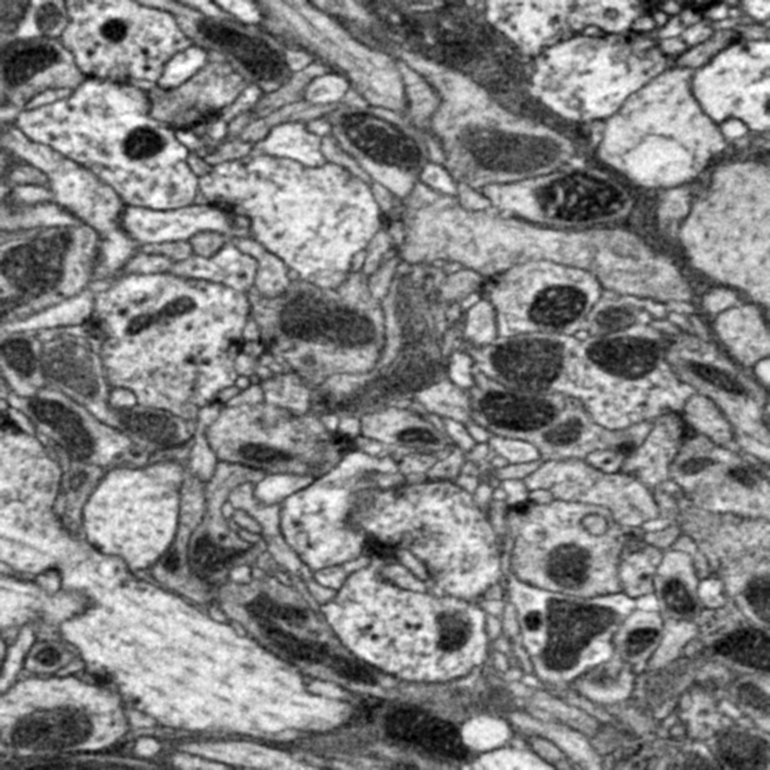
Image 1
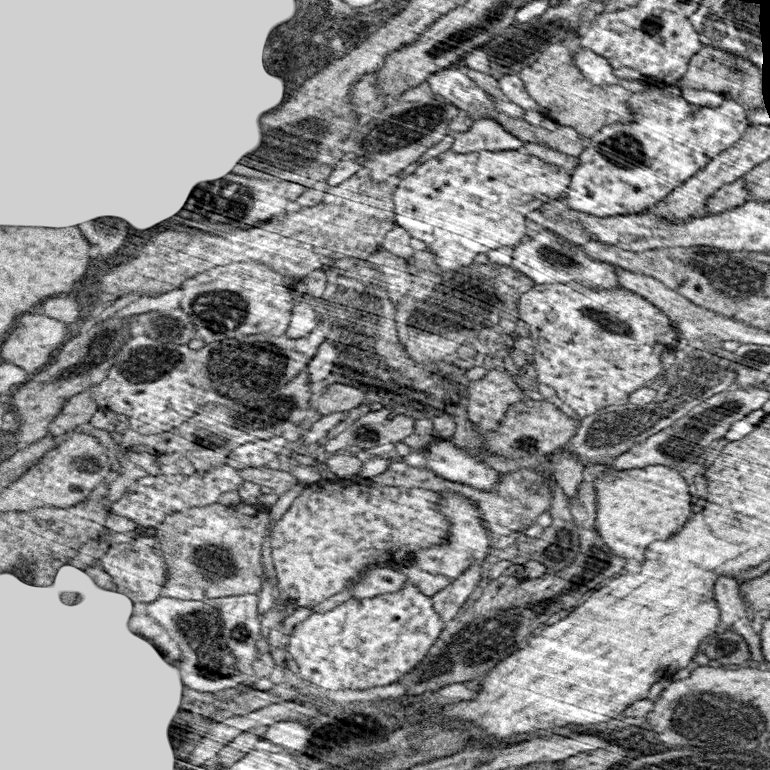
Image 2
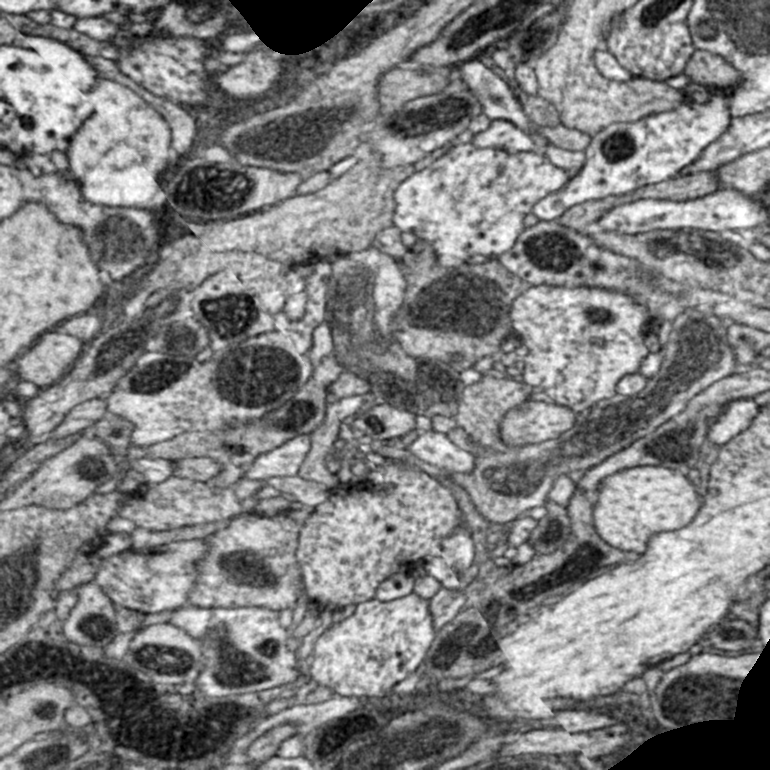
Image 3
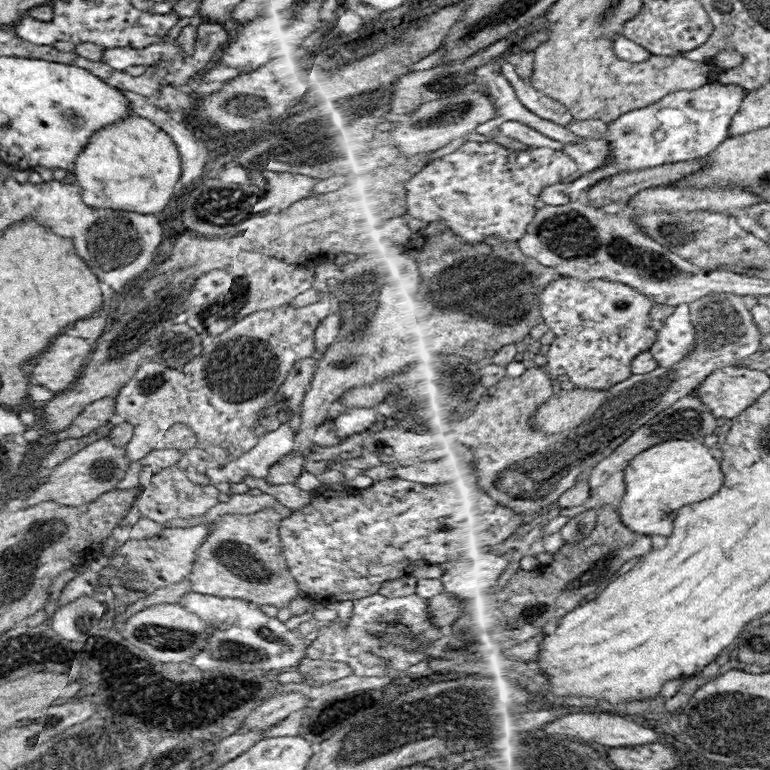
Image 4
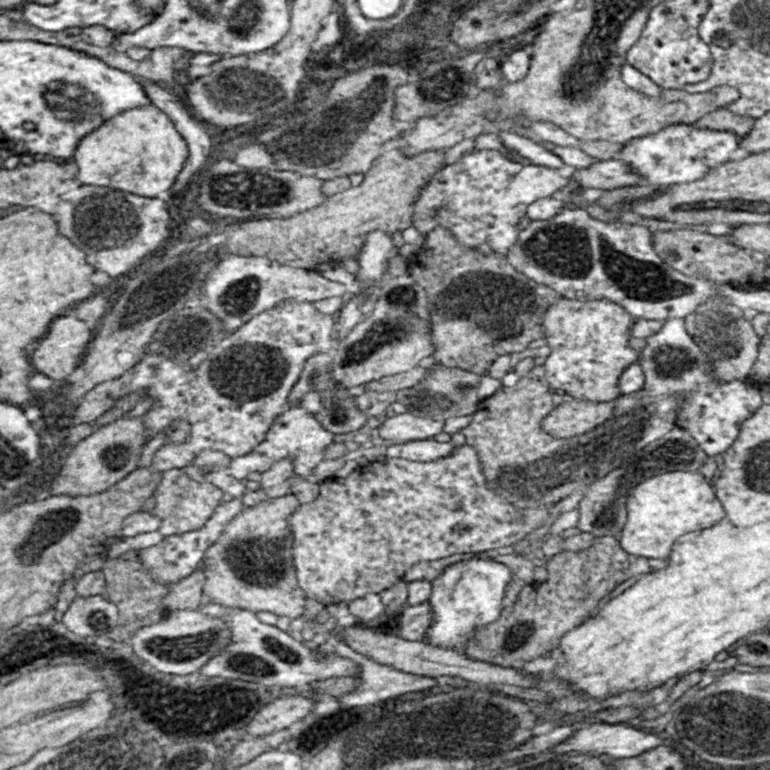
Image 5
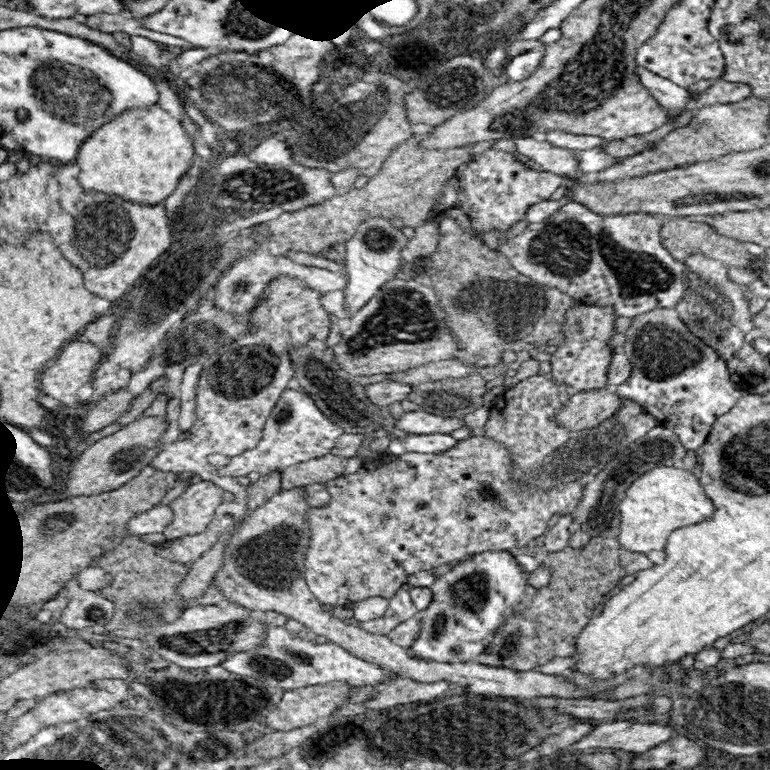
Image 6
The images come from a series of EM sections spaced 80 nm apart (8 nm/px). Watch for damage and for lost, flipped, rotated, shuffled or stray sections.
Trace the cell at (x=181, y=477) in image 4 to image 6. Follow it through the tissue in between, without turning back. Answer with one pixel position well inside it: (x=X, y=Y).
(x=194, y=511)

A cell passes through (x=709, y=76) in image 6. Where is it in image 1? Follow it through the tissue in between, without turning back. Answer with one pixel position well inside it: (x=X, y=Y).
(x=113, y=38)

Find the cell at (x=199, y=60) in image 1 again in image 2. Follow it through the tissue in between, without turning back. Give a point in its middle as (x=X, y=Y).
(x=595, y=69)

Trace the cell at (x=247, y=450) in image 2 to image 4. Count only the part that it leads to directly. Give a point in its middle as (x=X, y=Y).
(x=272, y=449)

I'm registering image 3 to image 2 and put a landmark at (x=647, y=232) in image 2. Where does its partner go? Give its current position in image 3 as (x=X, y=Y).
(x=635, y=217)

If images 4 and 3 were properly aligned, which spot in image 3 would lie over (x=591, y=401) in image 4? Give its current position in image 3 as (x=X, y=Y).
(x=572, y=414)

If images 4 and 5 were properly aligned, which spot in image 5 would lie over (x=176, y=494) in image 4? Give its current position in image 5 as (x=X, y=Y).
(x=176, y=496)

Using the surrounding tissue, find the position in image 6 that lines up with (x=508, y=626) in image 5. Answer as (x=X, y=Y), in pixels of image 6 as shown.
(x=505, y=631)

